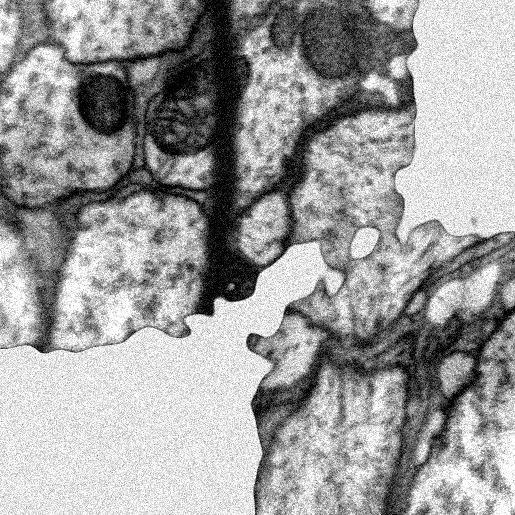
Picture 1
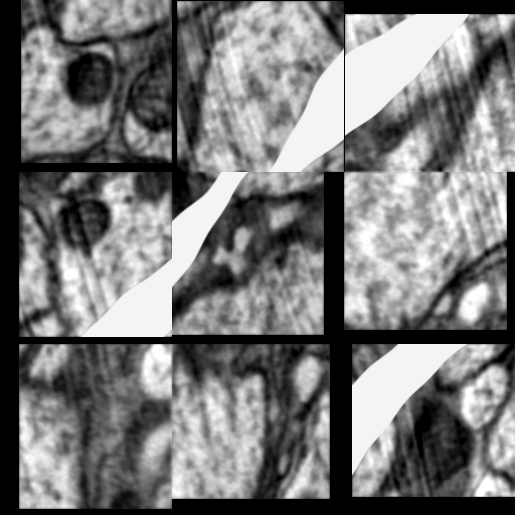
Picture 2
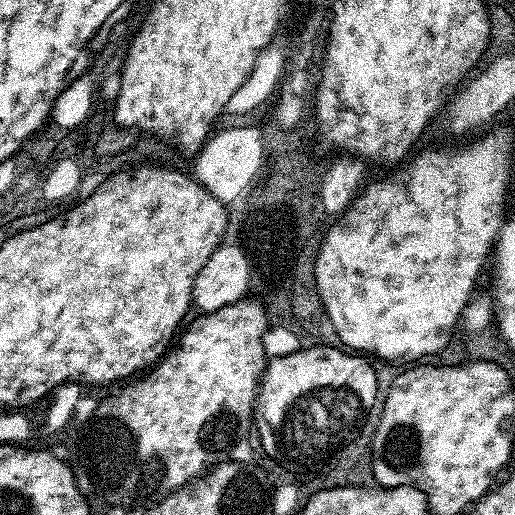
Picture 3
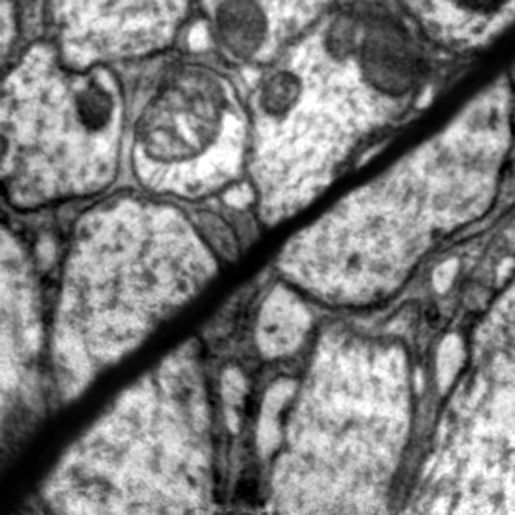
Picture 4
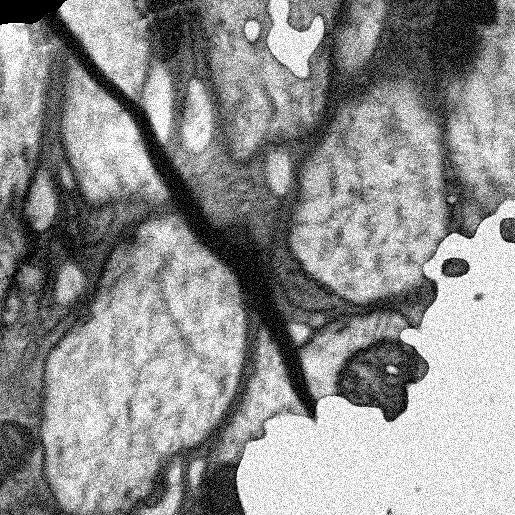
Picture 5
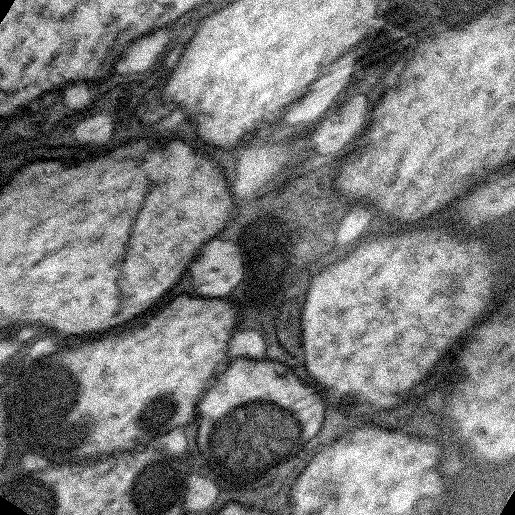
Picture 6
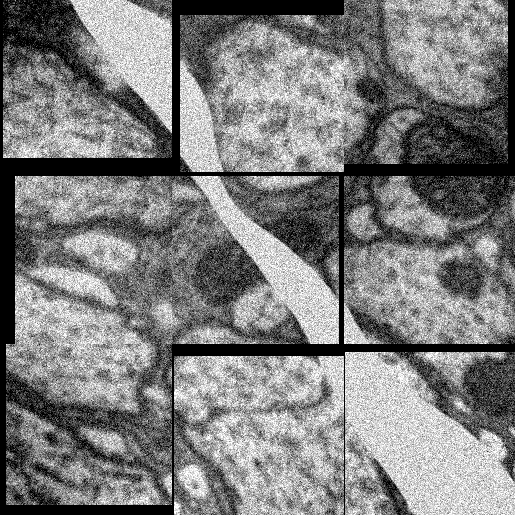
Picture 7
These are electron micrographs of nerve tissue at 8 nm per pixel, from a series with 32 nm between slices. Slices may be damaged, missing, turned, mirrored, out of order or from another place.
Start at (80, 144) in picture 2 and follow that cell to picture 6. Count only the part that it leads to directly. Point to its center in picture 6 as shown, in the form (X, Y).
(362, 491)

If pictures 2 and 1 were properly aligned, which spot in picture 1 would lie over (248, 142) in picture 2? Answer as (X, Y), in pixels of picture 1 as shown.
(109, 325)

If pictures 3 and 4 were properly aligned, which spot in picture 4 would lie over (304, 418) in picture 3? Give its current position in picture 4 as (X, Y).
(196, 123)

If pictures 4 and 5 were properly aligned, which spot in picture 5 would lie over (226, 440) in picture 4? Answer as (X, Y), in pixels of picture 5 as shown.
(198, 72)

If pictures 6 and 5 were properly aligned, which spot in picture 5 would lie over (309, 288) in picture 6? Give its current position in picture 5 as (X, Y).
(292, 252)

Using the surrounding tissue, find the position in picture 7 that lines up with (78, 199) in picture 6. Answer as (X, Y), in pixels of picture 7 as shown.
(257, 471)

